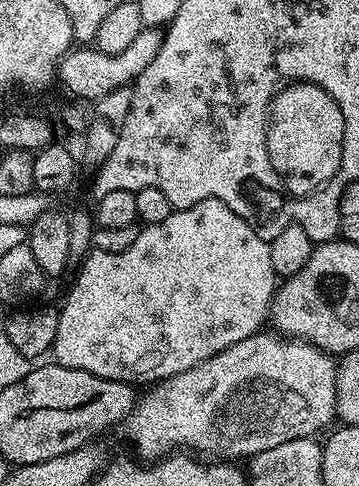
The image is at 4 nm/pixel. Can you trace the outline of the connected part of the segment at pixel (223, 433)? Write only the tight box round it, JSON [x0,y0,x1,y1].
[124,334,335,461]

